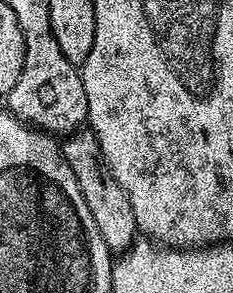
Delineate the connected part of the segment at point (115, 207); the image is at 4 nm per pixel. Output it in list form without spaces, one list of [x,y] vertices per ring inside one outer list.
[[[79,128],[61,139],[60,149],[64,160],[68,160],[68,168],[72,168],[76,176],[76,184],[80,184],[80,192],[86,197],[88,212],[92,212],[92,220],[96,220],[106,247],[112,252],[129,250],[139,233],[136,216],[132,212],[132,204],[128,204],[124,188],[116,184],[112,172],[102,158],[100,140],[96,140],[96,136],[89,128]]]

